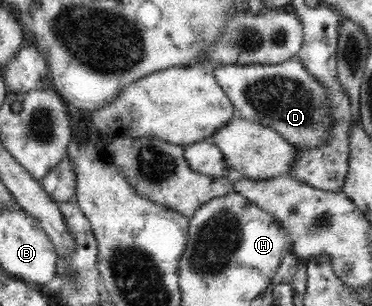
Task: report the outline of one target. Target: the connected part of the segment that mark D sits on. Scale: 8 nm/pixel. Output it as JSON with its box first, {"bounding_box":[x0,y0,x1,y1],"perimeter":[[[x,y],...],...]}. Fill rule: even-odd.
{"bounding_box":[211,57,334,148],"perimeter":[[[295,57],[277,65],[219,64],[211,72],[216,77],[221,90],[231,100],[235,111],[242,118],[259,122],[265,127],[274,129],[279,135],[282,135],[289,143],[295,146],[312,148],[313,146],[320,146],[328,140],[334,119],[330,116],[327,90],[323,88],[318,79],[315,79],[306,71],[303,64]]]}

